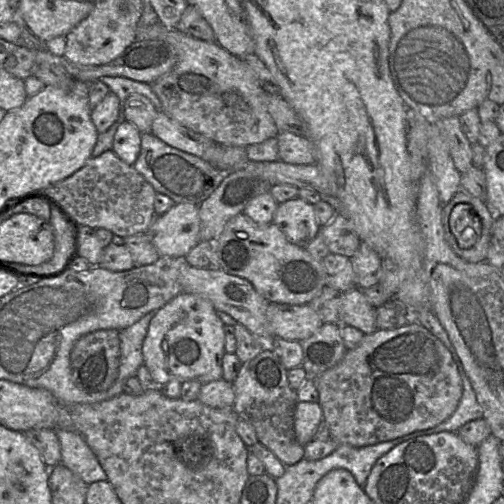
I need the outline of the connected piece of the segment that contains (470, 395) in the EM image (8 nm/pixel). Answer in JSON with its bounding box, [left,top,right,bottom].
[401,355,484,443]

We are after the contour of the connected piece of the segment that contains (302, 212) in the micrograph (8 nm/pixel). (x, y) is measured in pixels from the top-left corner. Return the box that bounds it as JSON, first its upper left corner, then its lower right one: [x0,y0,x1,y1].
[273,196,319,247]

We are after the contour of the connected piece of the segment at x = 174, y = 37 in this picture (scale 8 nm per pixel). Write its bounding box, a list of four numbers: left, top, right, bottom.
[135,21,279,147]

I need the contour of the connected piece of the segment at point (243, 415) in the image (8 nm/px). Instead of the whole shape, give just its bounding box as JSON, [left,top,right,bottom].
[232,348,305,466]

